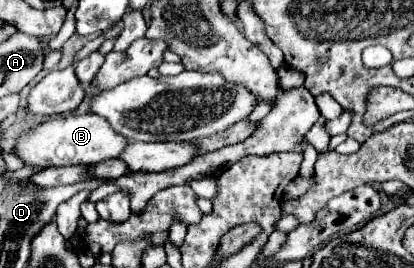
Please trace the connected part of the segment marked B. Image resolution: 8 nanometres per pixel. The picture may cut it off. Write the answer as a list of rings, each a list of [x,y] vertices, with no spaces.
[[[98,114],[84,116],[66,116],[56,118],[52,122],[40,124],[34,132],[24,134],[16,144],[16,156],[24,160],[24,164],[40,164],[40,166],[68,166],[68,164],[96,164],[102,160],[118,158],[126,146],[128,138],[116,134],[108,120]]]

